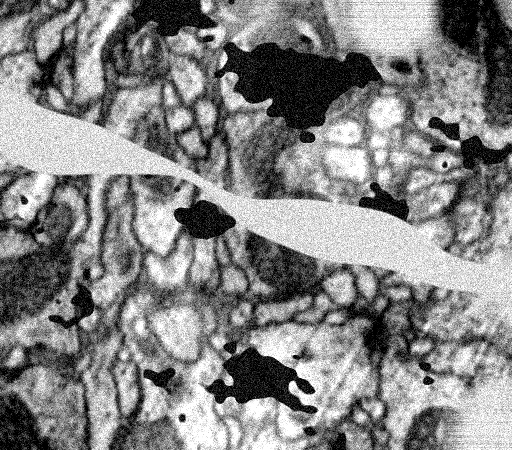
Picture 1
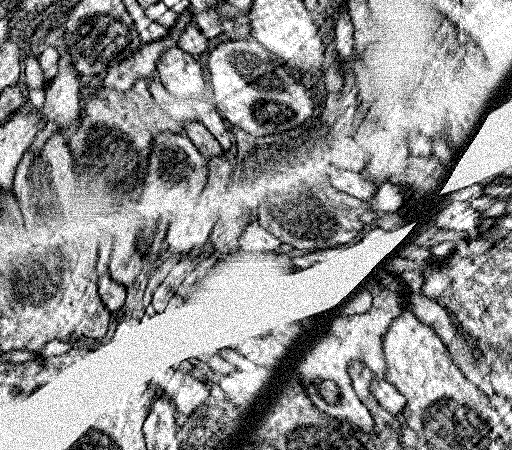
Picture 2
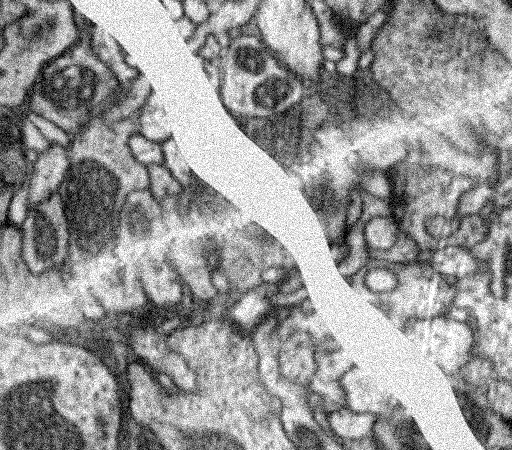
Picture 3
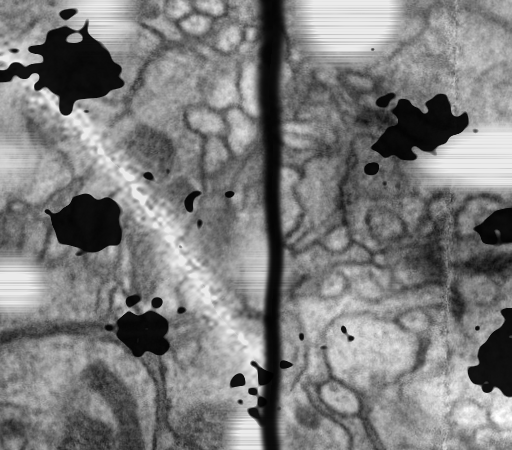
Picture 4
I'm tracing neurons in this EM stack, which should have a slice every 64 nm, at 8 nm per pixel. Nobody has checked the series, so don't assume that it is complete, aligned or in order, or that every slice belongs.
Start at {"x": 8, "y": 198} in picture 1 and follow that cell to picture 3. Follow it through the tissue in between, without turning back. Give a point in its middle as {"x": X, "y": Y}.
{"x": 1, "y": 207}

